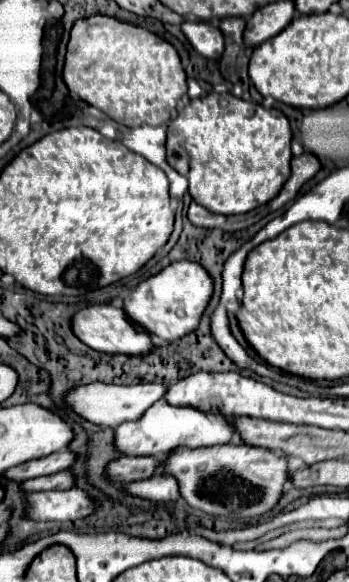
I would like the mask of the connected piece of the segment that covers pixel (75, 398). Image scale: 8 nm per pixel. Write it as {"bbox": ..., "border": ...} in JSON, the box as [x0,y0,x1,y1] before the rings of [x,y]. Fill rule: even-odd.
{"bbox":[64,383,166,429],"border":[[[86,383],[72,387],[64,395],[64,407],[74,411],[78,417],[98,425],[100,429],[112,429],[118,427],[124,421],[140,419],[140,415],[158,399],[162,399],[166,385],[156,383],[138,383],[138,385],[108,385],[108,383]]]}

